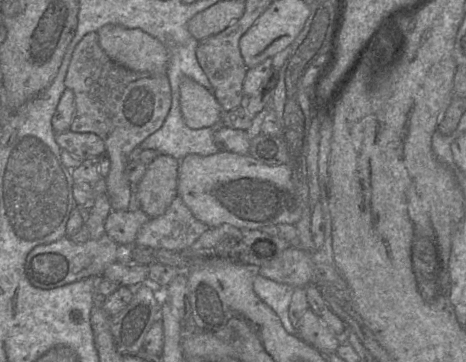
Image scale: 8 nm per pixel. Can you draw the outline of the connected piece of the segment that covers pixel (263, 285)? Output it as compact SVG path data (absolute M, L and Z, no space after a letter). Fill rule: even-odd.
M258 274L254 279L253 289L257 296L278 315L285 330L290 334L297 335L297 330L289 317L289 306L294 287Z

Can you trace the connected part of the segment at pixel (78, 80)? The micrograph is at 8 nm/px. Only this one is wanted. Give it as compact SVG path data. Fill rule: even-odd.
M97 32L87 33L76 45L64 80L65 87L73 91L75 111L69 131L94 133L99 136L110 157L110 170L106 177L107 194L113 210L136 211L141 208L135 186L126 177L125 169L130 153L146 138L160 129L170 111L172 97L166 73L151 74L130 70L112 61L99 44Z

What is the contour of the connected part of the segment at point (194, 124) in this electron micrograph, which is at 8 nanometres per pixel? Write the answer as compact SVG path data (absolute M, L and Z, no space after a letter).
M189 77L180 83L180 109L191 129L215 126L222 122L224 113L214 94Z

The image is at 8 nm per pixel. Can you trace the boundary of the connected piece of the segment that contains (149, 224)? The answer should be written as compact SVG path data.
M177 195L164 214L150 218L139 229L135 245L182 251L208 229L209 226L197 220Z

